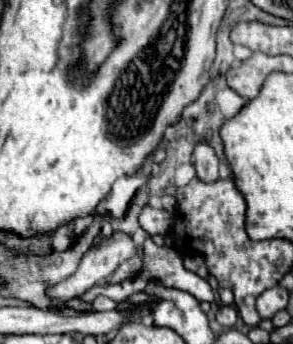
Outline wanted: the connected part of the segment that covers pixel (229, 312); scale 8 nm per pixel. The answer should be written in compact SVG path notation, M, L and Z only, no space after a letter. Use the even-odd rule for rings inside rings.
M223 306L223 308L217 312L217 322L219 322L221 326L225 326L225 328L235 326L237 318L239 318L239 314L237 314L237 310L235 310L233 306Z

